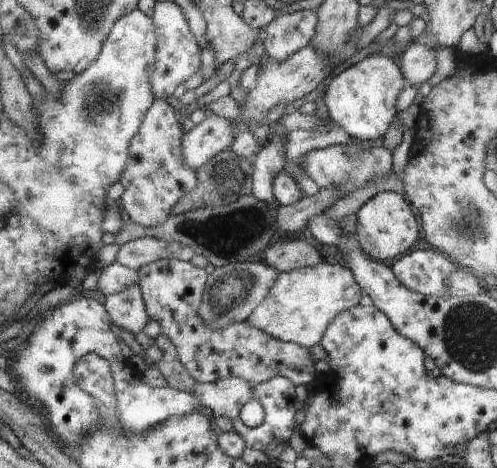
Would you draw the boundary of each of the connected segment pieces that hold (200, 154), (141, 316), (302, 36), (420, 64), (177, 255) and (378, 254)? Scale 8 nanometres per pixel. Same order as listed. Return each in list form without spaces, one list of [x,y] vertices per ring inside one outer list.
[[[207,116],[191,130],[186,130],[183,143],[183,156],[191,170],[197,170],[215,154],[229,149],[234,142],[233,124],[229,119]]]
[[[138,284],[125,288],[119,294],[106,296],[104,304],[112,322],[129,334],[136,336],[149,324],[146,300]]]
[[[310,9],[289,14],[276,14],[261,32],[261,46],[267,56],[283,62],[291,54],[307,46],[317,22],[316,12]]]
[[[411,42],[401,53],[399,72],[413,86],[427,82],[435,70],[436,51],[418,42]]]
[[[155,237],[139,238],[120,245],[120,249],[116,255],[116,261],[139,270],[143,266],[152,262],[163,259],[179,259],[189,261],[194,252],[179,244],[179,242],[167,242],[167,240],[159,240]]]
[[[391,191],[377,192],[364,202],[356,212],[355,240],[359,248],[374,260],[392,259],[407,251],[417,240],[419,228],[404,196]]]

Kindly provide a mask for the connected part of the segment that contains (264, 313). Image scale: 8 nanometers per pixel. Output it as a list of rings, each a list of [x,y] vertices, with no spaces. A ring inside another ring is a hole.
[[[319,261],[315,266],[279,273],[261,304],[245,322],[277,340],[309,348],[318,344],[333,316],[359,304],[363,292],[351,271],[339,264]]]

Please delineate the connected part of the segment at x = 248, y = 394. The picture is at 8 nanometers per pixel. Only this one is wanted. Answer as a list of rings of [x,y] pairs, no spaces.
[[[227,376],[212,383],[196,382],[192,395],[213,418],[221,416],[233,420],[238,418],[241,406],[253,398],[253,386],[255,384],[237,376]]]

